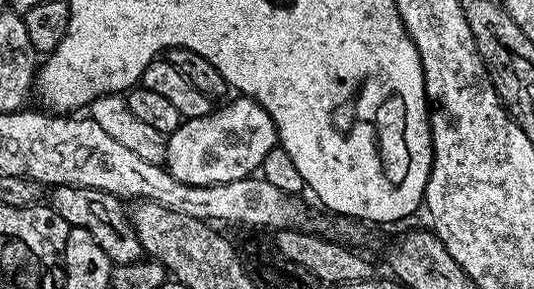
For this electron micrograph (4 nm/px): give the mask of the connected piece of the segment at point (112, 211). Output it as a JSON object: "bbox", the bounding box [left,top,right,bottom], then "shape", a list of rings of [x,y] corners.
{"bbox":[50,186,142,266],"shape":[[[58,186],[51,194],[50,205],[58,212],[58,216],[62,216],[62,220],[66,220],[69,227],[86,228],[86,232],[94,236],[102,252],[106,252],[108,259],[116,266],[141,261],[142,249],[138,232],[132,227],[129,211],[121,199],[89,186]]]}

